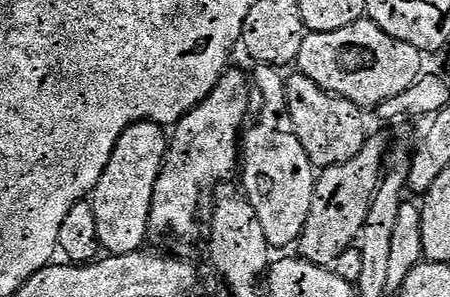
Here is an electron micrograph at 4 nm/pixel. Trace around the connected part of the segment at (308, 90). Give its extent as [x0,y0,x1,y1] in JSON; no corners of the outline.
[286,73,369,169]

